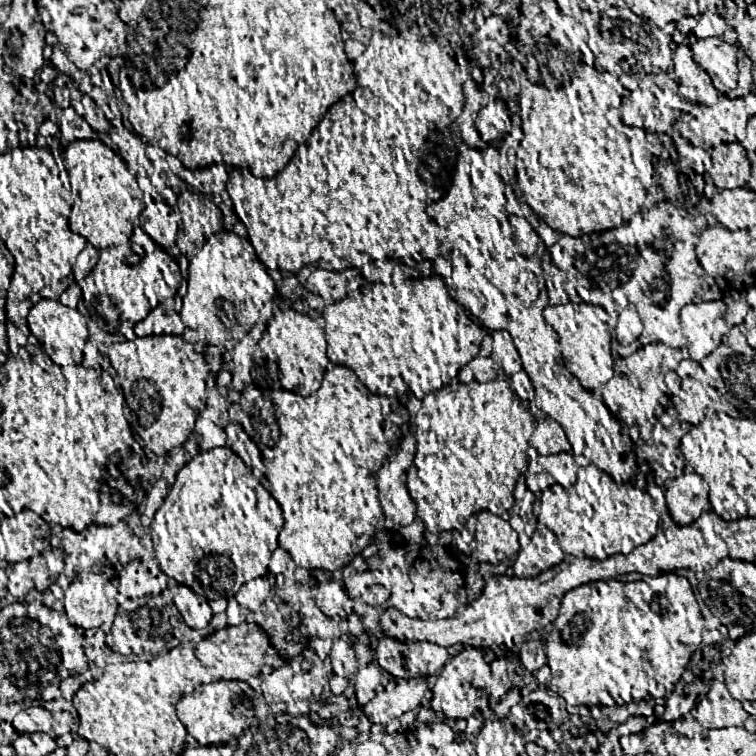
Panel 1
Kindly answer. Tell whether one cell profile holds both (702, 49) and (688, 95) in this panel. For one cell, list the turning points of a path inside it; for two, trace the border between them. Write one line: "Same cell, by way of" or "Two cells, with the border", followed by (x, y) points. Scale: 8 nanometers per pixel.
Two cells, with the border (689, 44), (693, 60), (707, 72), (713, 88), (715, 88), (720, 96)

